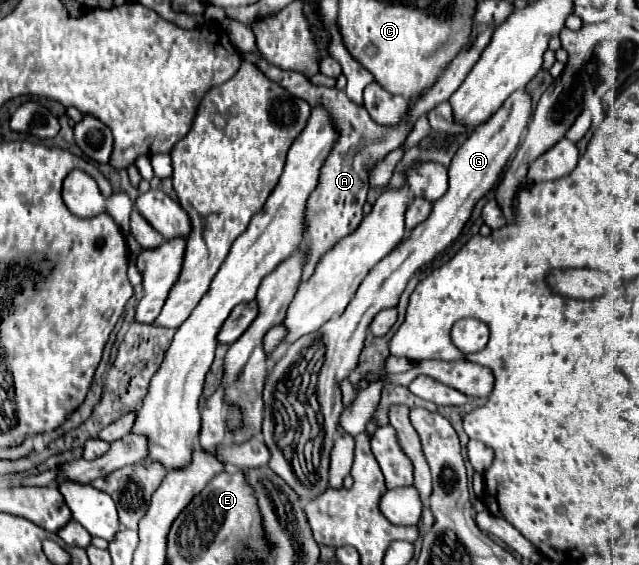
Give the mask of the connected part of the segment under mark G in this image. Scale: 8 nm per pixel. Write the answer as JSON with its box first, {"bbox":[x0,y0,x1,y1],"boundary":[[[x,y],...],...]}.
{"bbox":[263,88,531,504],"boundary":[[[521,88],[517,90],[513,96],[509,96],[509,100],[505,100],[505,108],[497,110],[497,116],[493,116],[493,120],[487,120],[485,124],[481,124],[481,128],[475,128],[461,144],[461,148],[457,150],[457,154],[451,160],[449,166],[449,190],[445,192],[445,196],[441,196],[435,204],[433,210],[429,214],[429,218],[425,222],[421,222],[417,228],[411,230],[409,238],[399,244],[389,256],[385,256],[385,260],[381,260],[381,264],[377,264],[377,268],[373,268],[373,272],[369,272],[369,276],[363,280],[361,288],[357,290],[357,296],[351,300],[349,308],[339,316],[329,320],[329,324],[325,324],[321,328],[321,340],[325,344],[325,362],[321,366],[319,372],[319,386],[317,386],[317,394],[319,394],[319,404],[323,404],[323,430],[325,430],[325,442],[323,442],[323,450],[321,450],[321,468],[317,470],[317,480],[313,484],[305,484],[299,480],[299,476],[295,474],[291,462],[283,456],[281,448],[277,446],[275,438],[273,438],[273,426],[275,426],[275,418],[273,418],[273,400],[275,400],[275,390],[277,384],[283,380],[283,370],[285,364],[279,362],[275,366],[275,370],[271,372],[267,384],[265,384],[265,392],[263,392],[263,400],[265,400],[265,418],[263,418],[263,440],[265,444],[269,444],[271,450],[271,460],[269,466],[285,480],[289,482],[289,486],[299,492],[303,504],[307,504],[313,496],[319,496],[325,488],[327,488],[327,470],[329,470],[329,452],[333,446],[333,440],[337,436],[337,422],[341,416],[341,392],[339,392],[339,380],[347,378],[351,374],[351,370],[357,366],[357,358],[359,352],[363,348],[363,340],[365,340],[365,332],[367,326],[371,324],[371,320],[375,318],[377,312],[381,312],[383,308],[395,306],[399,302],[401,292],[405,290],[409,278],[427,262],[431,262],[441,250],[445,250],[463,230],[465,222],[471,216],[473,206],[495,186],[495,182],[499,180],[499,174],[503,170],[503,166],[507,164],[509,156],[515,152],[515,148],[519,146],[521,134],[527,128],[529,122],[529,114],[531,114],[531,100],[527,96],[527,92]]]}

